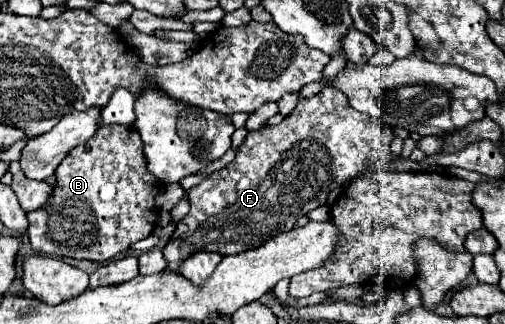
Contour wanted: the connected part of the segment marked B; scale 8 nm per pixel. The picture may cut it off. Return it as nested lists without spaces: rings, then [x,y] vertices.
[[[112,123],[112,125],[100,127],[98,133],[88,143],[74,147],[62,159],[54,175],[56,175],[56,187],[46,207],[40,207],[26,215],[30,223],[28,237],[32,243],[32,249],[38,255],[72,257],[72,259],[88,259],[88,261],[104,263],[114,255],[118,255],[120,251],[126,251],[132,243],[152,235],[158,221],[158,209],[154,199],[160,193],[160,183],[146,169],[142,141],[138,139],[138,131],[134,131],[132,125],[120,127]]]

